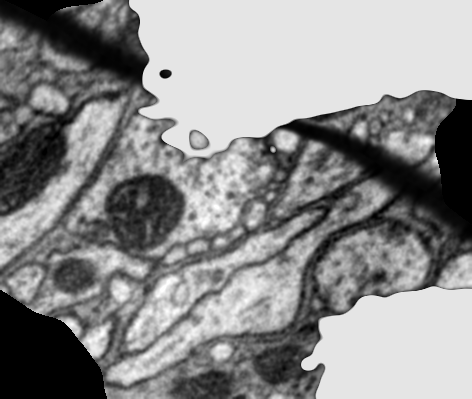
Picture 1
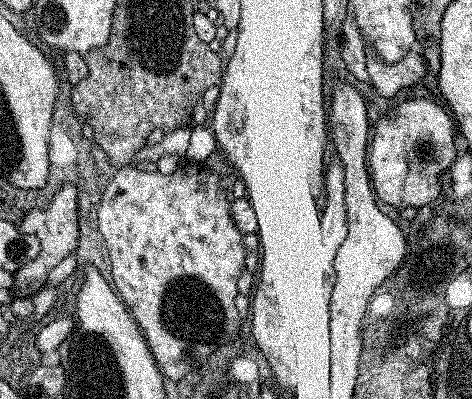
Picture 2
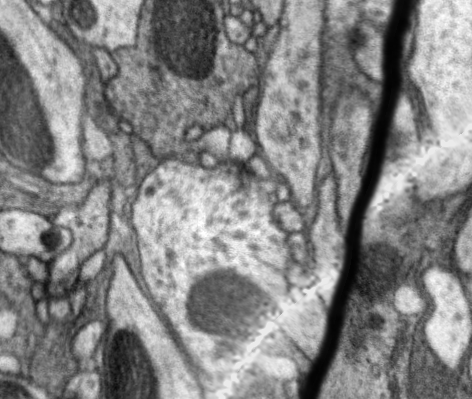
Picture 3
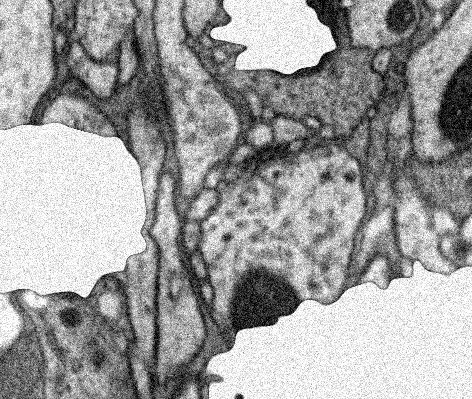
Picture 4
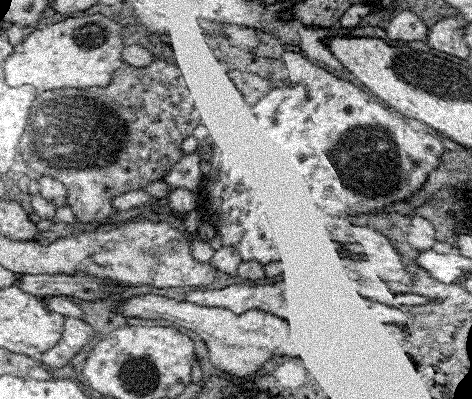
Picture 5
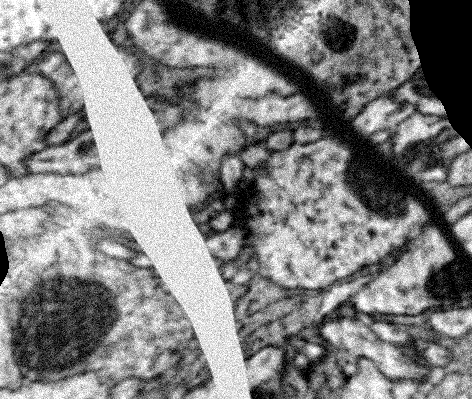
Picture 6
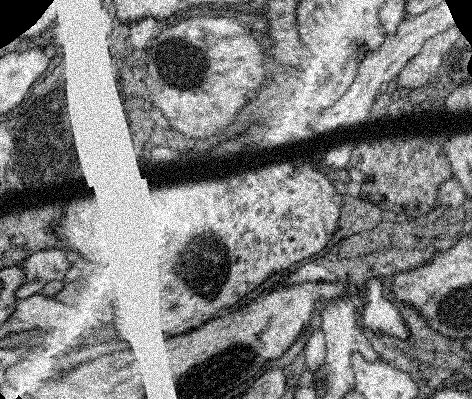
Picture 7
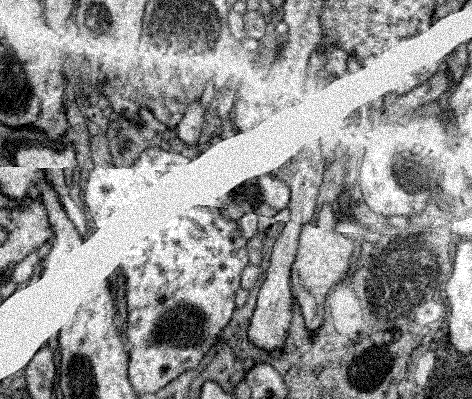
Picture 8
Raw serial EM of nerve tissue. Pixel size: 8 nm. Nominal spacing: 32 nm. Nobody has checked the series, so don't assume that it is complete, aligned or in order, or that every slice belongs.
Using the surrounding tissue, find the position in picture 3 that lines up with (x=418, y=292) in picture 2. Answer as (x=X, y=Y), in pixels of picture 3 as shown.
(x=366, y=295)

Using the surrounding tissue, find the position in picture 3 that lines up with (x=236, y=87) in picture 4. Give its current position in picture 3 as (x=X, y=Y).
(x=246, y=83)

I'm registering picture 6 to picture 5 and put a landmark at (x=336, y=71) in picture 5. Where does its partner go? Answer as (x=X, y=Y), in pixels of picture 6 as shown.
(x=362, y=275)

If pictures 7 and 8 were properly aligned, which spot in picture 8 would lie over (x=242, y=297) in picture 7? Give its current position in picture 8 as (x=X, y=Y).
(x=126, y=322)

